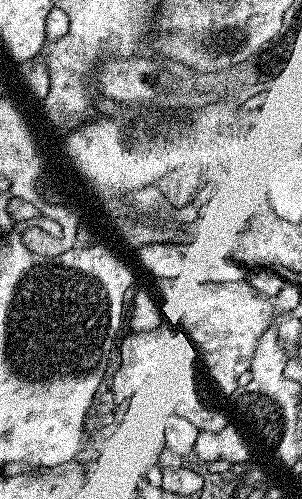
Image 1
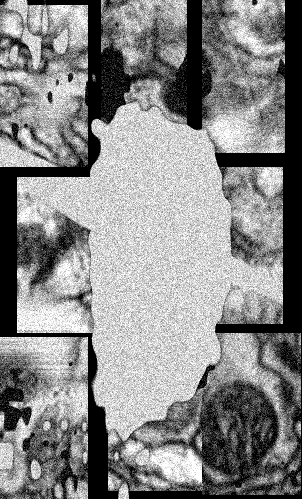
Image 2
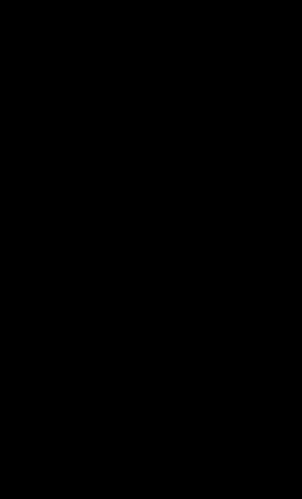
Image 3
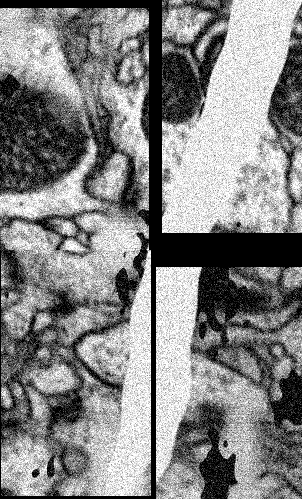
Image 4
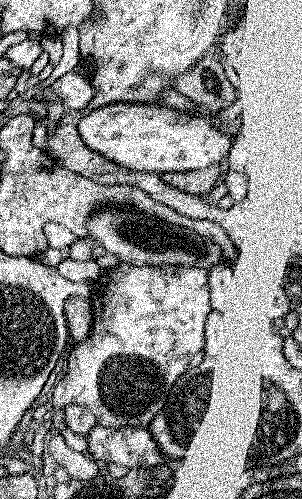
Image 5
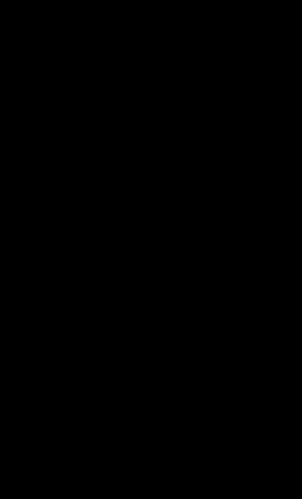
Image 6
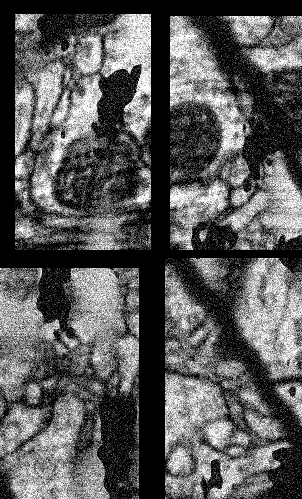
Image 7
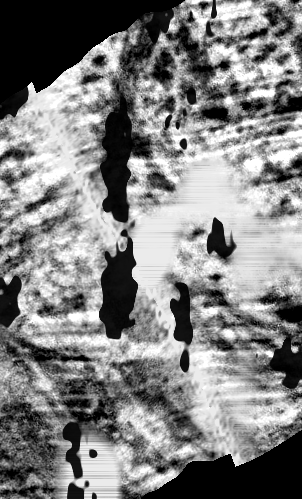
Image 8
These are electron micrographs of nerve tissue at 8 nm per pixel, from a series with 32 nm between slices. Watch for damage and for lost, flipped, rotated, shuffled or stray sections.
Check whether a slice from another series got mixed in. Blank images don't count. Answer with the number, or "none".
8

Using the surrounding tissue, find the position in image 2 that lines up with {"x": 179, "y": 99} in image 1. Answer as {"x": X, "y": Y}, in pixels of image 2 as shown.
{"x": 226, "y": 79}

